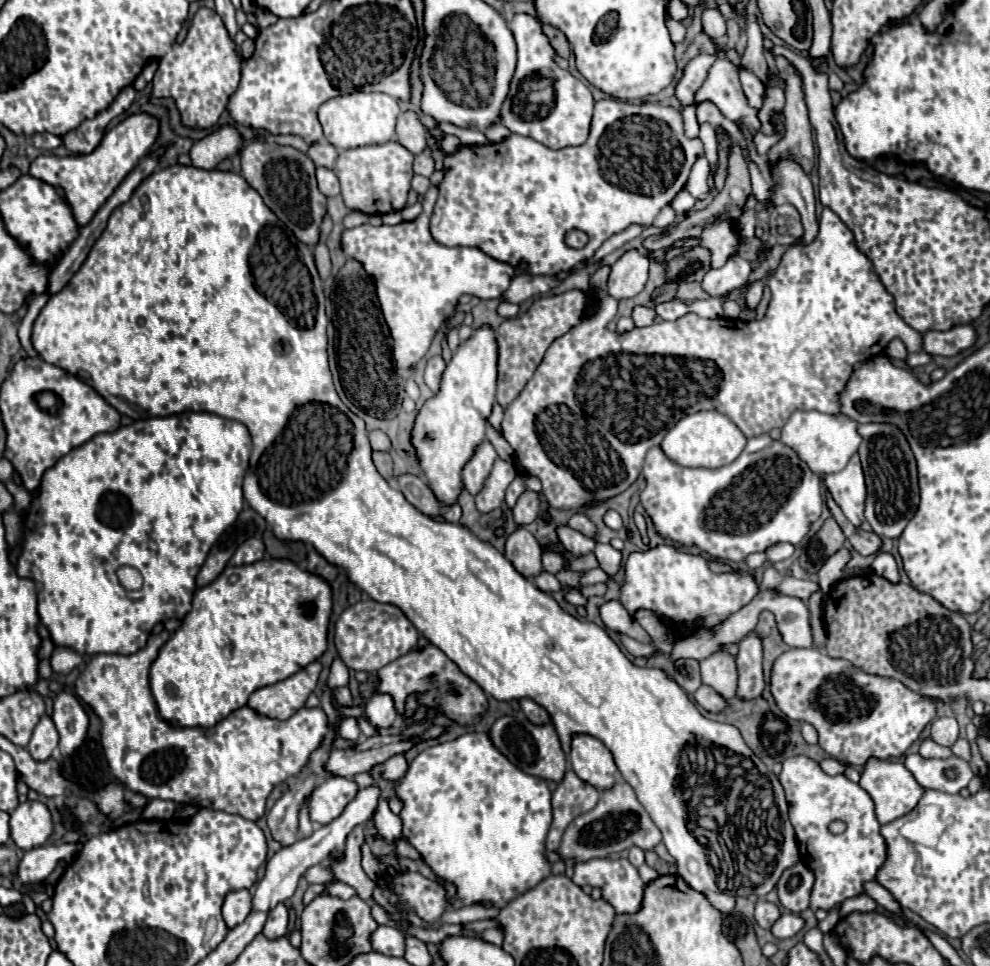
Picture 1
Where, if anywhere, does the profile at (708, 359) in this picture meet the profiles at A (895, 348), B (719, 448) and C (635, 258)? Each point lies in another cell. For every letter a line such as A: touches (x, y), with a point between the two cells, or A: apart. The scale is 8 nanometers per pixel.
A: touches (901, 341)
B: touches (700, 411)
C: touches (612, 297)

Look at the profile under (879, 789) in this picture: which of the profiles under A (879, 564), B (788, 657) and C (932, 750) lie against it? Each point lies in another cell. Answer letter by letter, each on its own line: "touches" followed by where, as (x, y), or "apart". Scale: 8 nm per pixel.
A: apart
B: touches (881, 759)
C: apart

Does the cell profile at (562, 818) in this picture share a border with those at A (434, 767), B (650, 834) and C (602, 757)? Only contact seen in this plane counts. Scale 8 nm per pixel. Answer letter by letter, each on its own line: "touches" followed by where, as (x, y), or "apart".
A: touches (550, 823)
B: touches (576, 816)
C: touches (583, 780)

